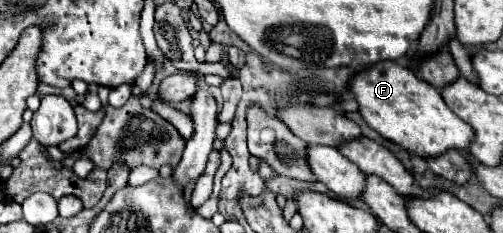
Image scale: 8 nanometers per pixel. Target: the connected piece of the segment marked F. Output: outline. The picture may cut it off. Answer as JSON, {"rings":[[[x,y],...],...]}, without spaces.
{"rings":[[[380,62],[374,68],[358,72],[358,80],[350,84],[350,90],[360,104],[360,114],[366,124],[404,150],[420,158],[438,158],[450,148],[470,152],[474,130],[450,112],[438,88],[430,88],[430,84],[418,80],[410,68],[396,62]]]}

